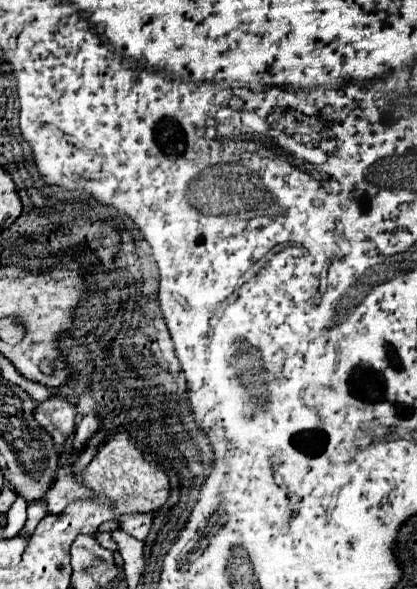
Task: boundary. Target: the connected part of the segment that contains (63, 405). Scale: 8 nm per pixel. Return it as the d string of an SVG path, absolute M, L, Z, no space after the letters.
M51 396L35 406L33 418L53 438L55 444L63 444L75 428L75 406L71 406L65 398Z

